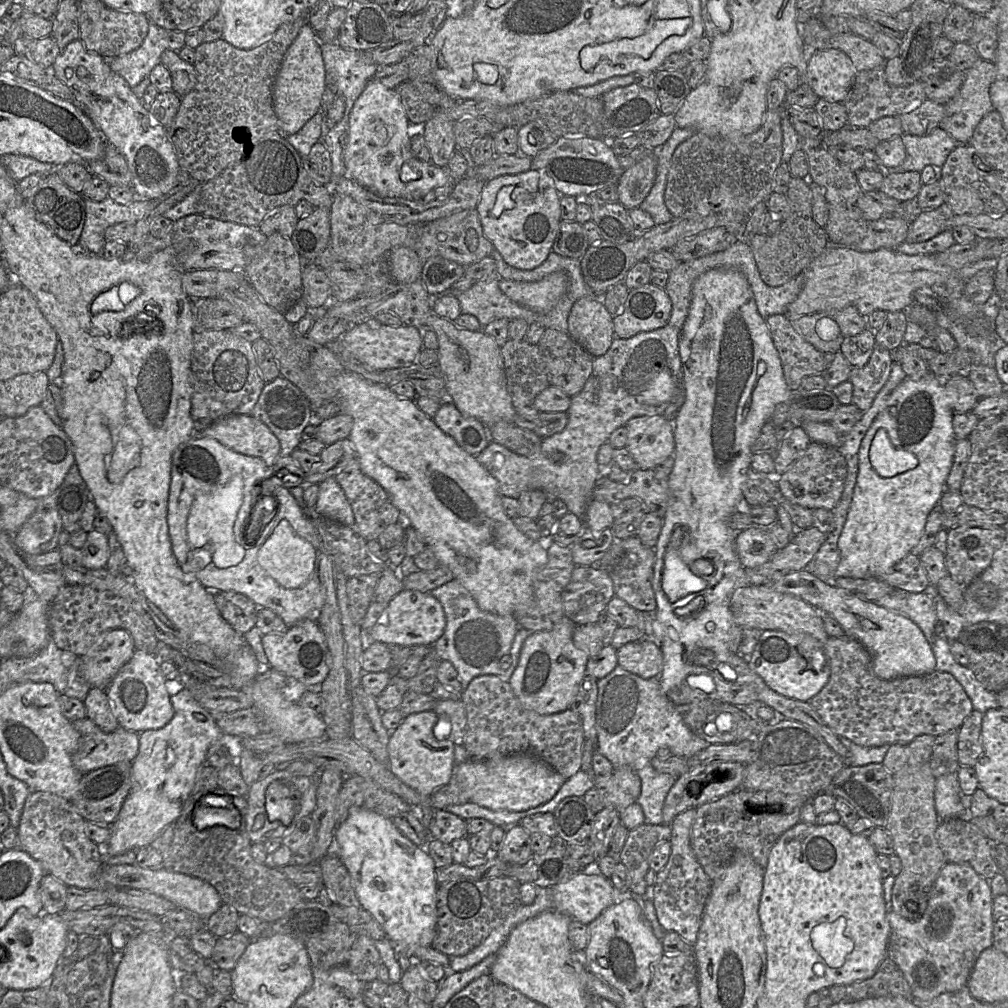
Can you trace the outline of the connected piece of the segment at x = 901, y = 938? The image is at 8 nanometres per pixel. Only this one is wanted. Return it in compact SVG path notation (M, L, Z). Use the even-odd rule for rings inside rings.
M947 862L939 872L927 901L927 907L917 920L908 920L890 907L887 919L890 936L887 957L903 972L917 1002L927 1002L946 992L955 992L968 983L973 967L981 952L993 946L993 896L989 881L980 876L969 864Z

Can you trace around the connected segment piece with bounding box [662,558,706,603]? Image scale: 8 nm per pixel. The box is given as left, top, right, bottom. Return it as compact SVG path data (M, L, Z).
M675 558L677 566L670 567L663 577L662 588L671 603L688 594L706 588L706 580L695 575L680 558Z

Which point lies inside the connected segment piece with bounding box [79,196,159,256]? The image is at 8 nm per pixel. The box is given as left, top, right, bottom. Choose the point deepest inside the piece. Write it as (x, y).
(100, 215)

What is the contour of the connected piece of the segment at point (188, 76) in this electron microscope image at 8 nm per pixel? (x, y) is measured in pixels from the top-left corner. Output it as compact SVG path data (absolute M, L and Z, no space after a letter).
M165 50L161 55L161 63L169 70L173 91L180 97L190 92L197 83L197 71L194 64L180 58L178 51Z

